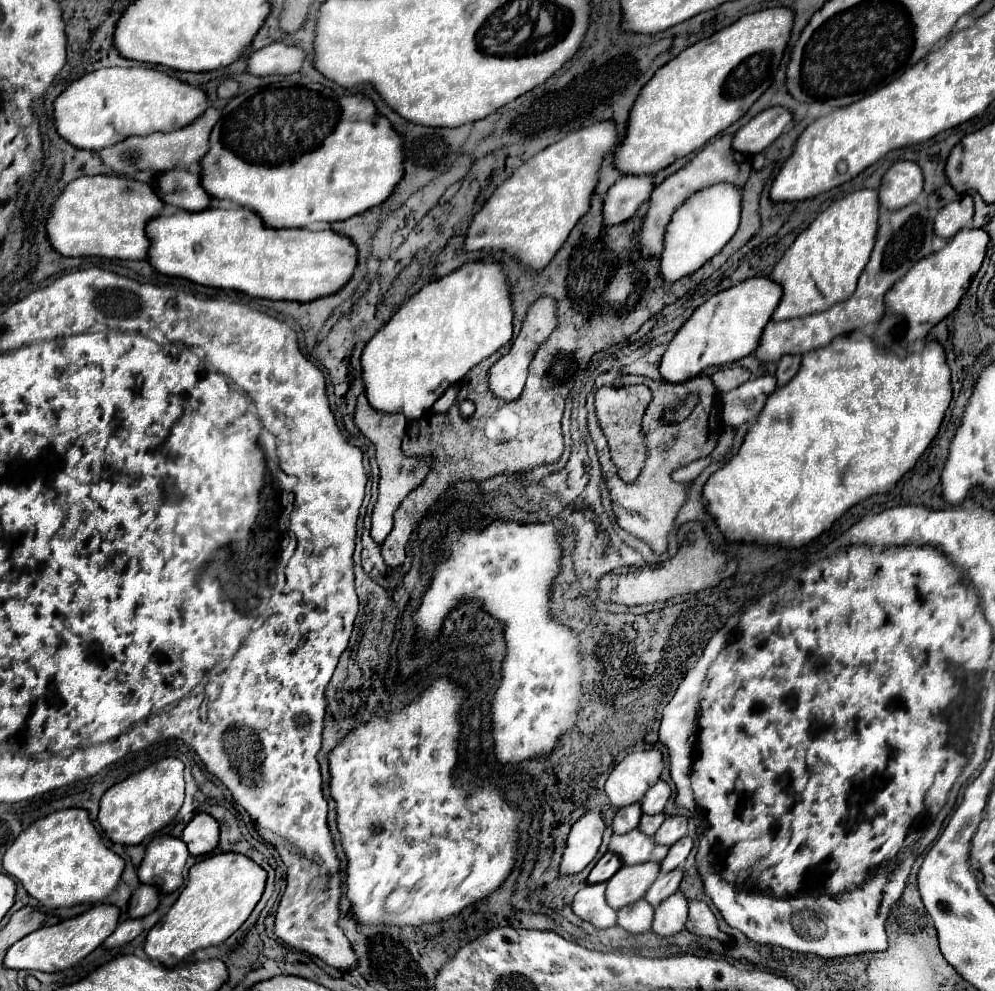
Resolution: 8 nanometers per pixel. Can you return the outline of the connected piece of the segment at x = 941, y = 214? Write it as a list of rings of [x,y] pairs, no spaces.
[[[962,195],[960,199],[948,203],[942,207],[934,219],[934,233],[938,237],[950,239],[954,237],[962,227],[966,227],[972,221],[974,215],[974,203],[970,195]]]

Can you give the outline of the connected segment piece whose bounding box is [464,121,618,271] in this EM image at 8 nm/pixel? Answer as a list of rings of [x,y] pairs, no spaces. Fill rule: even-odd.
[[[600,121],[582,127],[544,151],[530,157],[508,177],[496,193],[476,213],[466,241],[466,251],[508,251],[528,269],[542,269],[562,247],[578,219],[590,209],[590,199],[598,185],[600,163],[616,145],[614,121]]]

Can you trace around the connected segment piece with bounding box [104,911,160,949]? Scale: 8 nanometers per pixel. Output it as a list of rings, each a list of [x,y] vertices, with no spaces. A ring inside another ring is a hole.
[[[154,911],[146,917],[140,917],[140,919],[124,919],[116,931],[104,941],[104,947],[106,949],[114,949],[114,947],[120,947],[124,943],[130,943],[134,937],[138,937],[142,931],[150,931],[154,927],[154,923],[158,923],[160,919],[160,913]]]

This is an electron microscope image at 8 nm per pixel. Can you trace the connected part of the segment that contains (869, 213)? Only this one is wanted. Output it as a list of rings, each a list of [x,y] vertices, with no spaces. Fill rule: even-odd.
[[[876,189],[854,191],[834,201],[810,223],[806,231],[796,237],[772,271],[772,279],[784,287],[784,297],[772,315],[774,321],[826,311],[854,293],[858,277],[864,271],[876,243],[878,209],[880,203]]]

